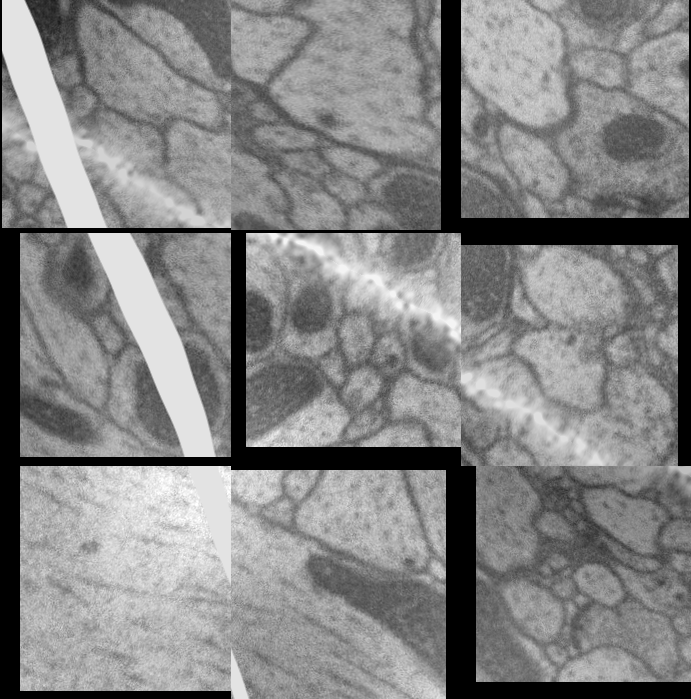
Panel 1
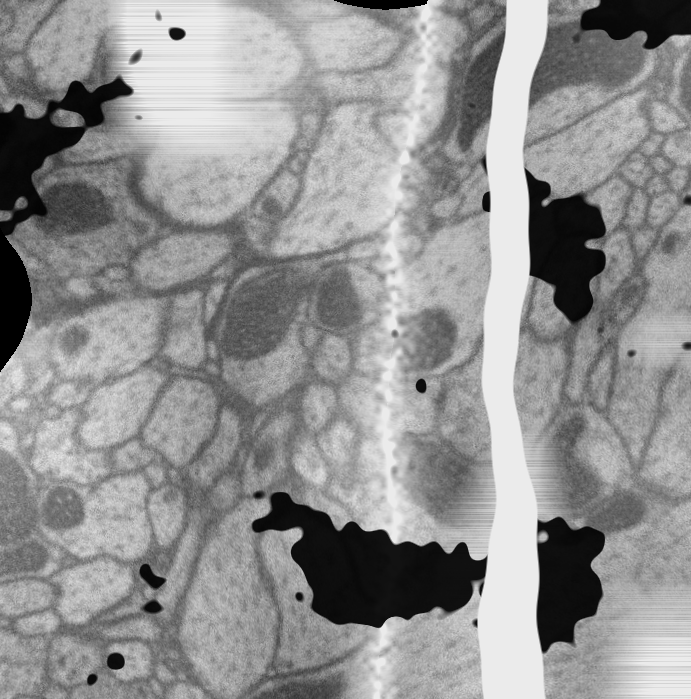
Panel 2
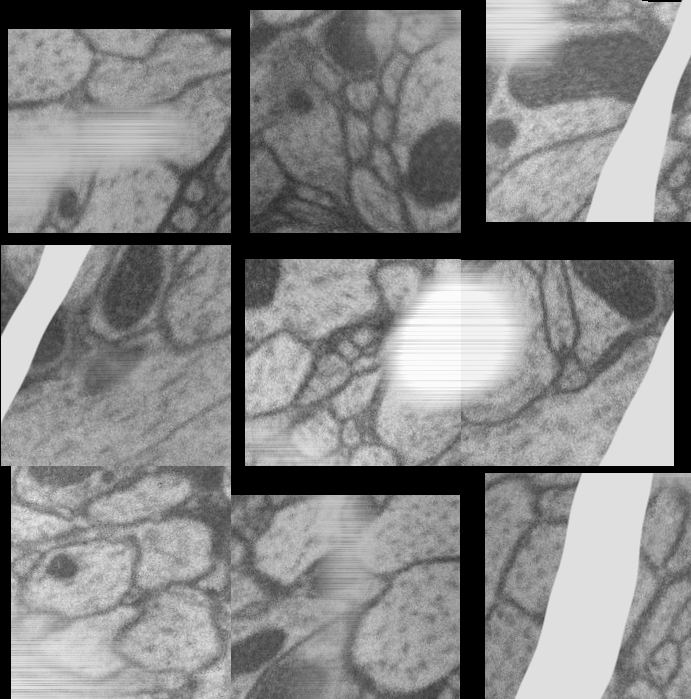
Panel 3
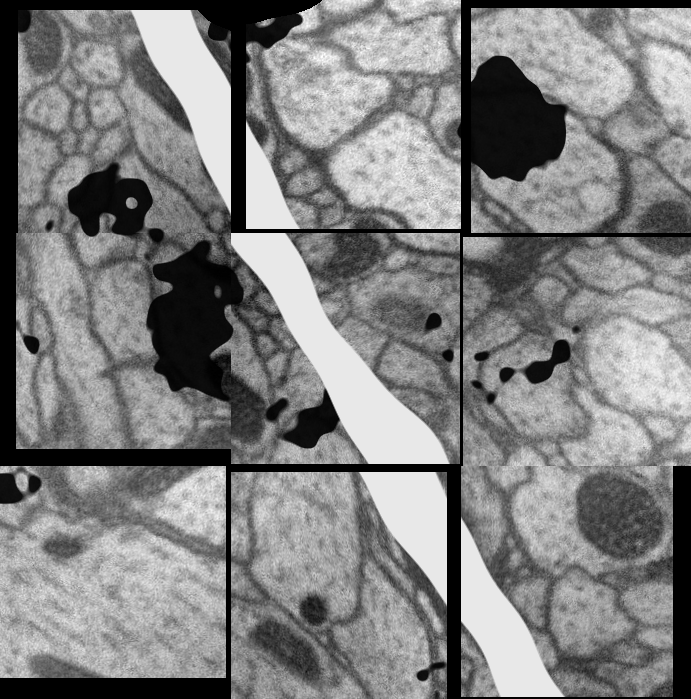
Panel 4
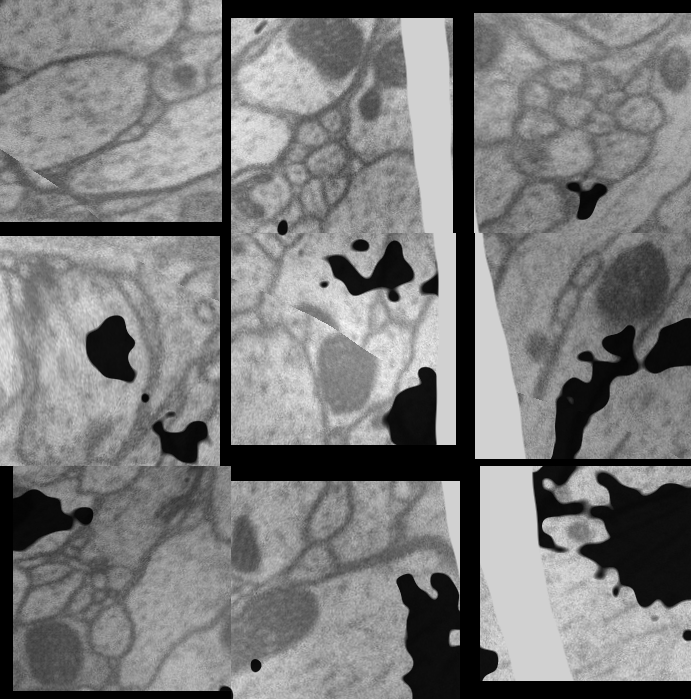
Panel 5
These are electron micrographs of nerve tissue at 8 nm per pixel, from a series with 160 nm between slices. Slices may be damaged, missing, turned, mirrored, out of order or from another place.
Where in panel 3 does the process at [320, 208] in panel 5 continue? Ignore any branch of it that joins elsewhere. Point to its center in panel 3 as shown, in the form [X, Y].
[393, 72]

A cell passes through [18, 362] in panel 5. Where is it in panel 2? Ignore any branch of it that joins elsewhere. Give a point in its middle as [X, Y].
[117, 337]

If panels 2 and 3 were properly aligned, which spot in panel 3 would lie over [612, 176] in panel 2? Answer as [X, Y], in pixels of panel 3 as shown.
[666, 197]

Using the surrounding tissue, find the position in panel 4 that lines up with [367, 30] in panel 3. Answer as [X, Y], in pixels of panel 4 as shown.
[316, 250]

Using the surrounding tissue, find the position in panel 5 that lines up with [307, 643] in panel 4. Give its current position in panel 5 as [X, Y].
[258, 605]

